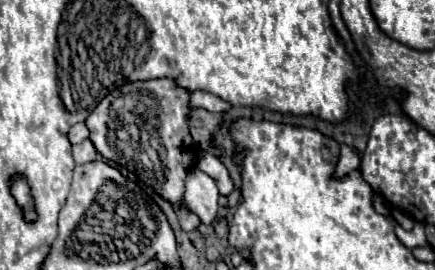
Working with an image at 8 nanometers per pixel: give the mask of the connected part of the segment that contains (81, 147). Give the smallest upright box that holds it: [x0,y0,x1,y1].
[72,139,100,163]

